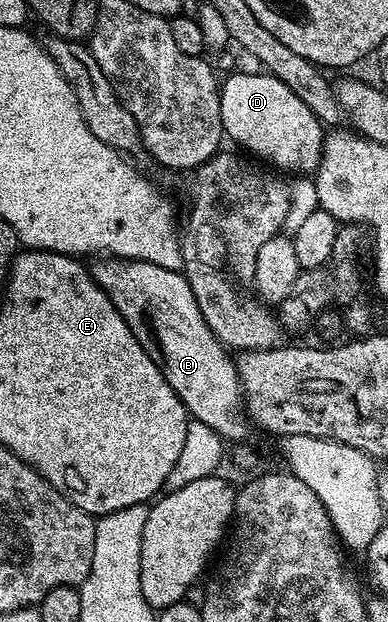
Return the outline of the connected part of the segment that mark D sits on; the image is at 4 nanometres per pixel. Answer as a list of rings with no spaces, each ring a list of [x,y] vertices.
[[[236,72],[225,80],[223,77],[219,89],[222,126],[229,141],[232,139],[234,143],[241,144],[245,153],[253,152],[248,153],[253,157],[261,156],[256,158],[281,173],[315,173],[326,132],[319,118],[290,87],[269,74],[259,76],[256,72]]]

